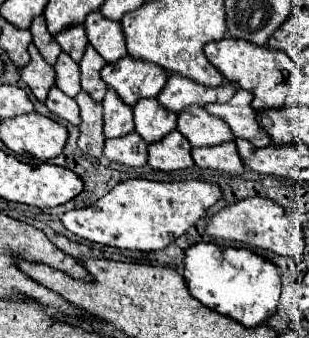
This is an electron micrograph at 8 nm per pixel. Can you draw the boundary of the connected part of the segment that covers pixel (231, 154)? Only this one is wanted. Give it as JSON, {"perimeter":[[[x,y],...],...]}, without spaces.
{"perimeter":[[[234,141],[214,145],[214,147],[192,149],[192,159],[202,169],[224,171],[224,173],[230,173],[230,175],[242,175],[242,171],[244,171]]]}

